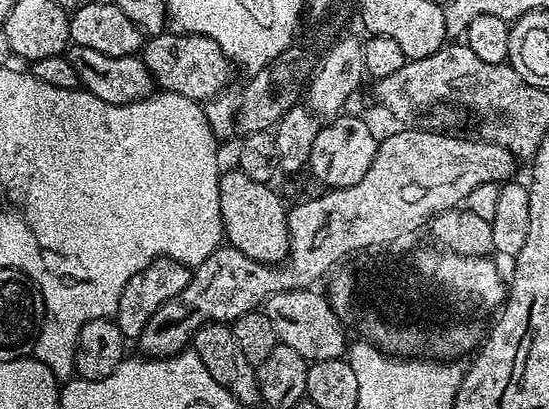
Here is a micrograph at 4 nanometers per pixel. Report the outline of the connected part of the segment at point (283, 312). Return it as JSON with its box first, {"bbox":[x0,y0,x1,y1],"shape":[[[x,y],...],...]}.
{"bbox":[262,288,345,360],"shape":[[[293,288],[291,292],[279,292],[264,301],[262,310],[274,326],[277,341],[290,346],[290,350],[298,350],[304,360],[339,360],[345,355],[341,317],[332,311],[327,295],[320,293],[319,296],[312,291],[316,290]]]}

